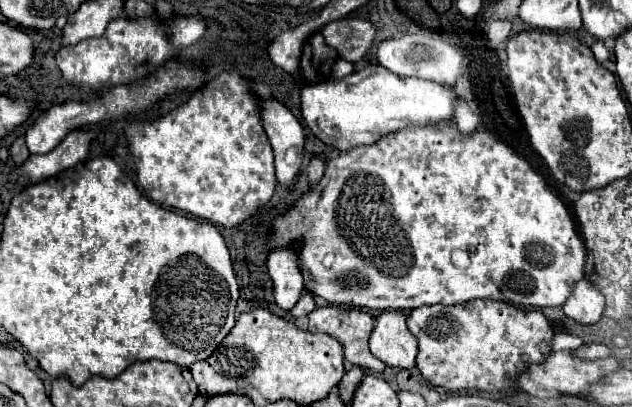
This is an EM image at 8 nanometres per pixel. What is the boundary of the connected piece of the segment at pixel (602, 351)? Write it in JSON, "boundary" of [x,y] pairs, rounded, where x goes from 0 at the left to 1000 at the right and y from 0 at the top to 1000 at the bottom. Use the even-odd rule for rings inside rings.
{"boundary":[[[924,845],[918,860],[905,865],[905,875],[918,885],[946,885],[946,880],[959,880],[962,870],[965,870],[965,855],[956,845]]]}

